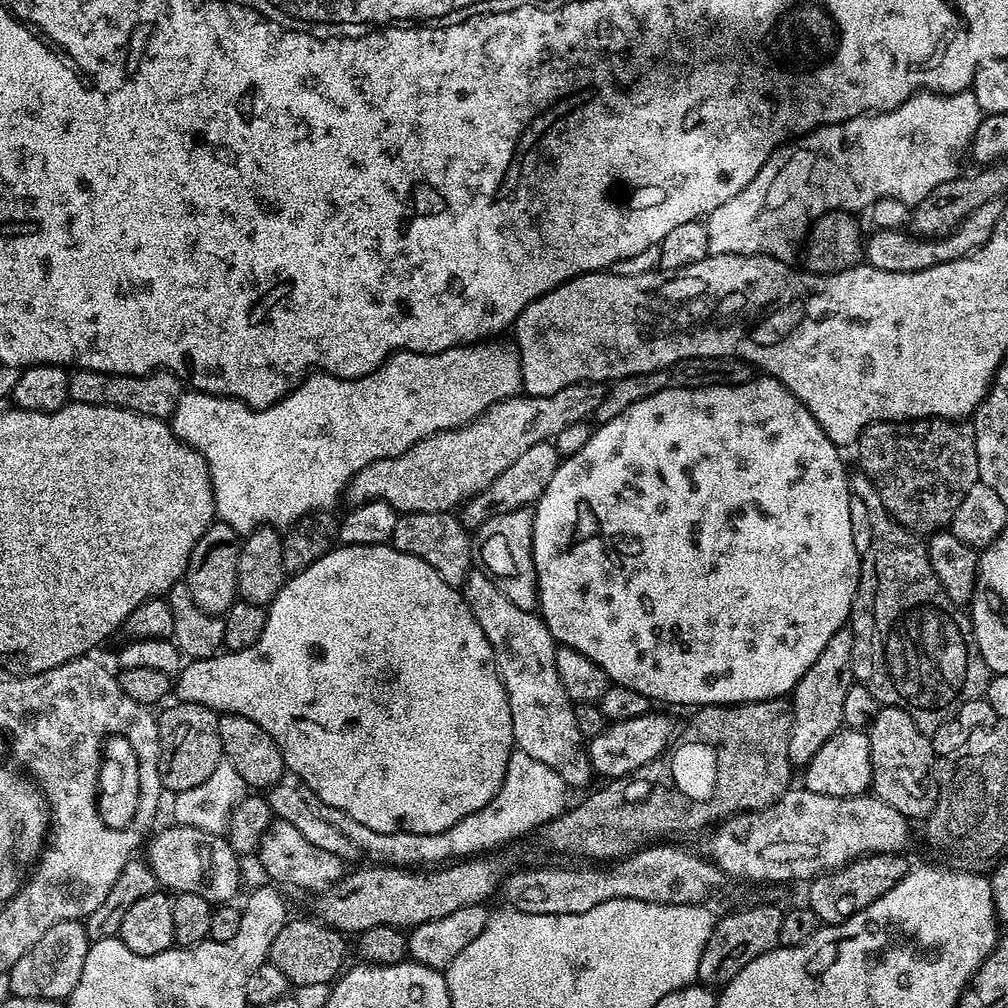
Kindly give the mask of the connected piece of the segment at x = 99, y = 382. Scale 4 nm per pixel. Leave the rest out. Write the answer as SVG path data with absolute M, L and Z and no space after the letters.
M77 368L70 375L69 401L86 406L106 406L122 412L146 414L150 418L167 421L178 406L182 381L174 373L157 370L146 376L123 376L113 372L95 372Z

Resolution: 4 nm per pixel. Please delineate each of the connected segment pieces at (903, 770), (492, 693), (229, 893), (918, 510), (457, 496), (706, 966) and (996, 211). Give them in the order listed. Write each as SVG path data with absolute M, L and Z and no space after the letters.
M881 707L874 718L872 727L867 729L870 742L870 754L872 755L872 787L871 795L876 796L886 806L894 806L898 814L911 818L913 821L923 821L931 816L936 809L936 799L940 797L937 777L932 777L932 767L938 763L936 751L932 749L932 741L925 733L921 732L916 722L901 708Z
M391 543L375 544L374 546L337 546L322 558L318 558L318 562L314 562L314 566L306 566L306 570L289 575L285 579L284 585L280 588L280 593L272 599L271 604L267 605L266 611L268 613L266 626L262 630L259 642L254 646L250 646L241 652L228 652L227 654L217 655L215 658L194 660L185 663L174 680L175 699L185 704L201 704L202 706L211 708L217 714L232 713L234 715L245 716L251 722L257 723L266 734L272 736L273 742L280 748L285 769L291 774L293 772L297 776L295 779L301 785L309 787L313 791L313 794L316 795L317 801L325 809L333 808L336 811L342 811L345 817L348 817L354 822L361 823L362 826L369 827L370 830L386 833L392 833L394 831L408 832L409 834L418 835L438 834L440 831L449 830L450 827L454 826L460 819L466 818L467 815L481 810L485 801L494 798L496 792L503 784L503 778L507 772L507 762L510 760L514 749L510 706L506 698L504 683L501 682L500 675L496 669L496 659L492 653L492 647L482 630L482 626L478 626L478 618L474 618L470 606L465 602L463 591L450 587L440 577L438 570L426 566L426 562L422 562L422 558L414 558L410 554L402 554L399 550L392 547Z
M182 824L171 827L162 829L158 834L156 832L146 844L146 859L150 870L154 870L157 885L172 894L202 894L202 898L214 906L224 906L235 901L232 899L240 892L241 861L227 839L223 835Z
M939 418L899 422L882 420L879 424L869 424L861 431L859 448L858 468L866 473L868 480L876 487L875 499L880 500L882 506L886 506L888 513L907 532L914 532L921 538L927 538L934 532L945 531L952 523L954 510L962 506L962 498L966 498L973 486L980 483L976 430L968 422Z
M590 380L586 384L566 386L566 390L549 396L511 396L509 400L490 405L477 420L460 428L435 432L400 456L366 466L348 483L343 499L349 500L347 503L352 506L385 500L398 514L452 512L465 500L486 490L530 446L538 446L543 440L555 441L556 435L566 430L566 426L574 426L574 422L591 421L607 394L608 388L601 381Z
M756 904L753 908L740 908L729 916L720 916L712 927L710 938L702 950L702 958L698 958L698 974L696 980L704 987L719 990L728 984L742 970L742 966L750 966L754 958L772 951L780 943L778 930L782 930L784 912L772 904Z
M998 199L986 202L986 206L978 206L978 210L974 210L970 218L966 218L950 235L940 240L924 240L921 236L912 235L908 230L873 231L870 239L865 243L864 255L870 258L873 268L881 268L887 272L921 272L939 264L961 260L964 256L978 251L990 238L990 234L994 234L994 226L1006 210L1004 203L1003 199Z

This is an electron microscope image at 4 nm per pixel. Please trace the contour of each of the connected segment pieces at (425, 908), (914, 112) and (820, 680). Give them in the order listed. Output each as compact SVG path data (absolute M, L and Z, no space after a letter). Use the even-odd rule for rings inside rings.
M465 858L435 870L405 870L400 866L370 866L361 872L349 871L328 891L315 897L321 924L341 934L359 934L374 926L394 926L411 930L434 918L446 918L462 906L484 904L487 896L497 895L502 884L500 864L488 858ZM424 871L424 872L420 872ZM436 871L437 872L432 872Z
M921 90L915 96L911 96L906 102L902 102L894 110L889 112L877 112L875 114L865 114L856 116L852 120L843 120L840 124L824 124L821 128L815 128L813 132L809 132L779 148L769 160L762 166L762 170L758 170L758 174L750 182L750 186L746 186L738 194L734 194L734 198L729 198L727 202L722 202L722 206L718 206L718 210L711 212L706 218L706 225L709 234L709 256L773 256L775 260L785 262L795 261L798 253L801 251L802 245L807 237L808 229L811 228L813 221L820 216L825 216L828 212L835 212L840 209L857 210L856 208L871 209L872 204L880 199L885 190L890 190L890 194L894 198L898 198L902 202L915 206L918 202L922 202L930 193L938 186L942 186L942 182L950 182L955 176L961 175L960 168L960 151L967 149L972 141L976 138L976 131L980 128L982 113L978 104L978 98L975 91L966 92L950 92L941 94L938 92L930 92Z
M845 626L826 642L826 650L818 654L818 662L802 674L790 693L792 709L792 729L788 749L792 755L792 763L796 766L806 766L826 746L826 742L835 732L841 731L844 719L842 706L846 703L846 690L854 682L852 675L852 655L854 654L854 634L851 627Z

